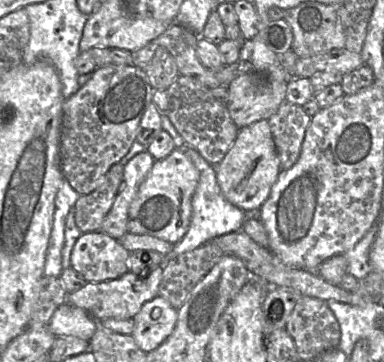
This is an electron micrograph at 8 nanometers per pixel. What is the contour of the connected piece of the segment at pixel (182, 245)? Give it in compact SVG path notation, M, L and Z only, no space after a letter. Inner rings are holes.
M185 142L179 149L183 149L186 152L186 156L194 163L199 171L200 178L192 198L192 217L189 229L184 237L178 243L174 244L173 249L164 255L163 265L180 254L201 247L216 237L241 231L245 221L245 212L231 204L223 196L217 181L216 166L208 163L194 148Z

